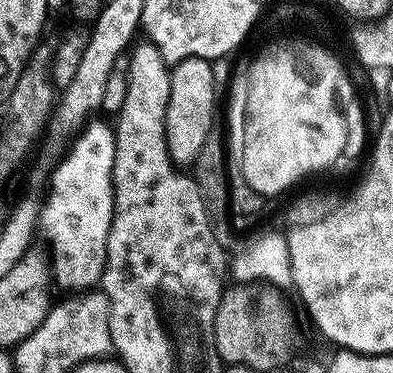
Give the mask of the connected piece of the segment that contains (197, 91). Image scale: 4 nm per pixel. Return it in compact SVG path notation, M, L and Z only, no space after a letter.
M191 57L175 62L170 69L170 99L166 107L166 147L173 161L181 167L191 166L202 151L202 143L217 124L216 93L212 61L207 57Z

